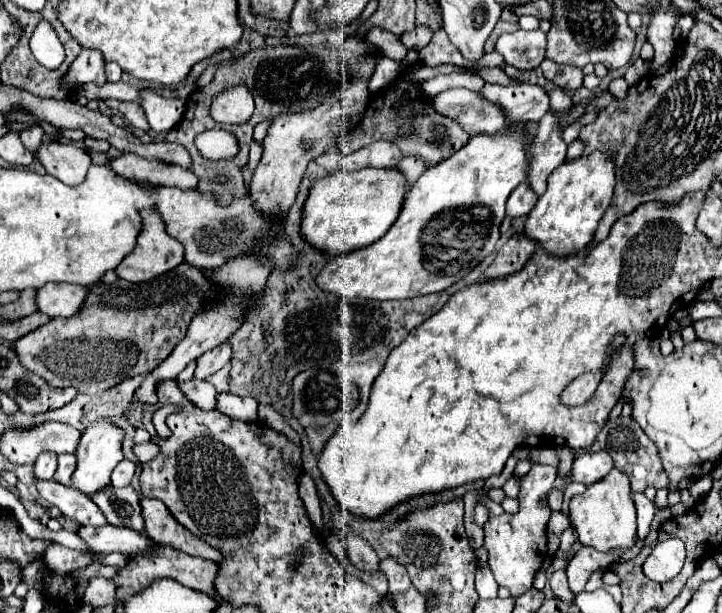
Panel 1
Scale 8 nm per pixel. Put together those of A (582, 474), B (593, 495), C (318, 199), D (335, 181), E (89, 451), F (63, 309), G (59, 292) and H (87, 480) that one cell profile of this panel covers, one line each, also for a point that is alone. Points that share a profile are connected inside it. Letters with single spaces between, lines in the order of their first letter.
A
B
C D
E H
F G

